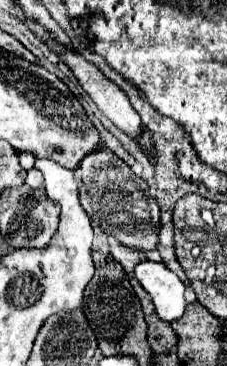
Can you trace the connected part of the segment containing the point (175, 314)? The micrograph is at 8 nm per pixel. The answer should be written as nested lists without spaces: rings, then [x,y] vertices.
[[[141,261],[135,267],[135,277],[145,289],[163,289],[163,297],[171,297],[171,321],[179,319],[185,313],[185,285],[165,263]]]

